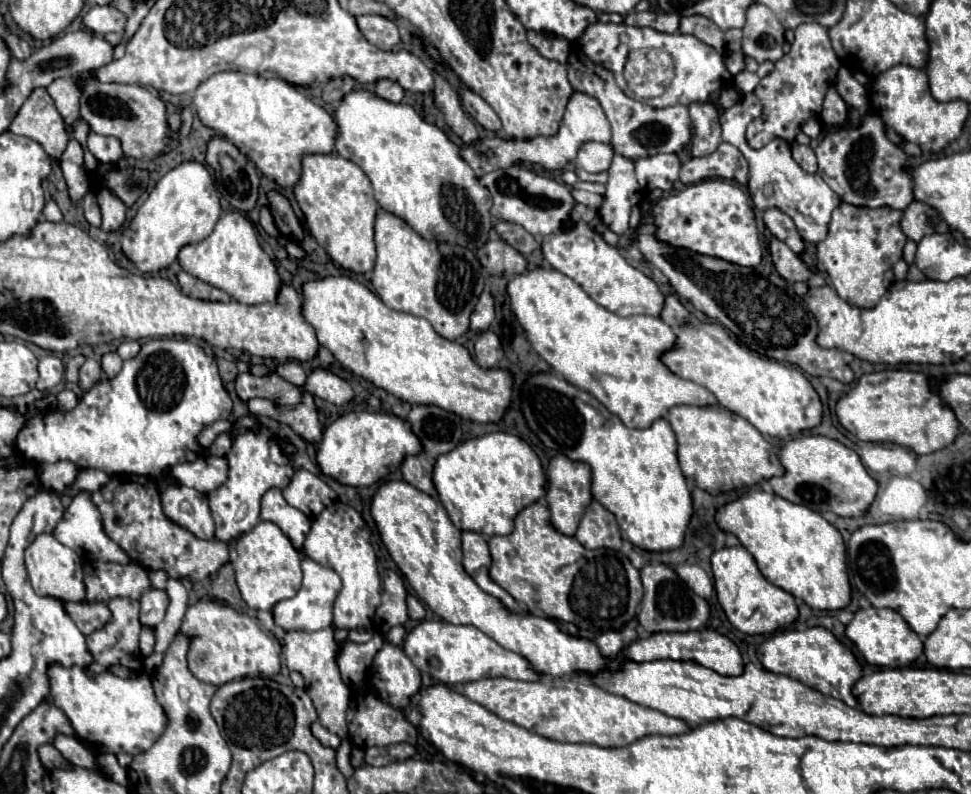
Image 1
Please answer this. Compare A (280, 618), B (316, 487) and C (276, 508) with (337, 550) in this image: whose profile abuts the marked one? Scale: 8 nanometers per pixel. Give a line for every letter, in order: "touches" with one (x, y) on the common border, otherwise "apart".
A: touches (336, 574)
B: touches (319, 512)
C: touches (306, 535)

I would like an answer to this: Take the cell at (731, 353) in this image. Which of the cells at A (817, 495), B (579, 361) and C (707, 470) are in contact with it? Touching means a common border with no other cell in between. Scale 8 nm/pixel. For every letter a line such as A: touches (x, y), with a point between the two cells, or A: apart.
A: touches (794, 435)
B: touches (681, 376)
C: touches (746, 420)

